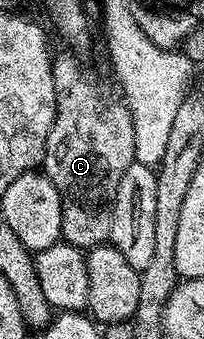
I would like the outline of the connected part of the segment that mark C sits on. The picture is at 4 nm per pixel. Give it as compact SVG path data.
M58 55L53 56L54 64L52 65L52 77L56 85L56 118L52 121L52 129L46 138L46 157L44 160L44 174L52 181L52 185L56 185L56 189L62 195L62 239L70 243L73 247L81 247L89 249L92 247L103 246L110 238L110 226L112 225L112 209L114 208L114 198L118 192L120 185L120 177L124 177L124 173L131 167L134 161L134 150L136 149L136 133L132 129L132 117L130 110L127 109L125 102L117 101L113 103L108 96L102 92L102 87L98 83L94 83L94 75L77 59L74 55Z

